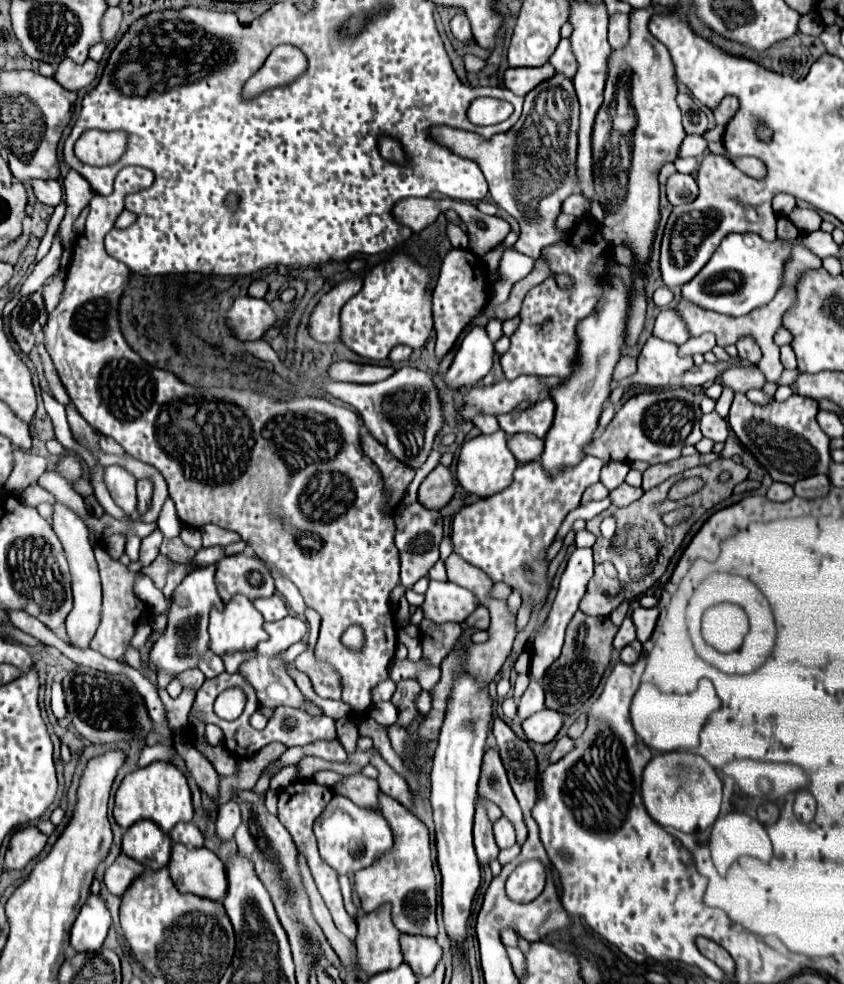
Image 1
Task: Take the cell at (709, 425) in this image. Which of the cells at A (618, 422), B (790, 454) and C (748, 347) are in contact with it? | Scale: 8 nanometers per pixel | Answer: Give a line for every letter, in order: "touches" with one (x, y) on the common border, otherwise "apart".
A: touches (699, 426)
B: touches (728, 425)
C: apart

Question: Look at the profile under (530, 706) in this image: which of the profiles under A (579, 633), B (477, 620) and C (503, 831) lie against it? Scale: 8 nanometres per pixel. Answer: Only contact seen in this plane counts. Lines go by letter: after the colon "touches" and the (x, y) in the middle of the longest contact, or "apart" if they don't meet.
A: touches (544, 693)
B: apart
C: apart

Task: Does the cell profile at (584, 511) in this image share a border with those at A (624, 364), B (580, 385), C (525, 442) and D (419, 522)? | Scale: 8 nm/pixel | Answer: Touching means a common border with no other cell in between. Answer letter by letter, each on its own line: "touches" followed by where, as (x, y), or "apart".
A: apart
B: apart
C: apart
D: apart

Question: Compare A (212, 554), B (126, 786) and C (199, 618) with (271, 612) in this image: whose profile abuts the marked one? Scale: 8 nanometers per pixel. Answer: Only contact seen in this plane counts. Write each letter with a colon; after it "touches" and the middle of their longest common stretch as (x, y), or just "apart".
A: apart
B: apart
C: apart

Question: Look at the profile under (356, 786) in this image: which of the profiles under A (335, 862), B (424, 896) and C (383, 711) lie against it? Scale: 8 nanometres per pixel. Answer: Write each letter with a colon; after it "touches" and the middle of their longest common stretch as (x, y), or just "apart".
A: touches (355, 803)
B: touches (379, 801)
C: apart

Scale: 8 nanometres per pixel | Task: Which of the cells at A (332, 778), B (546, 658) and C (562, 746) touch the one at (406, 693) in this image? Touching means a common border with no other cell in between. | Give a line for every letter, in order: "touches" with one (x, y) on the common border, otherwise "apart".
A: apart
B: apart
C: apart

